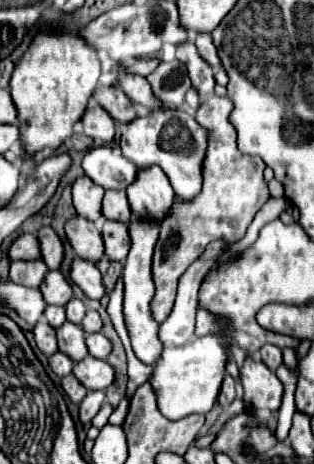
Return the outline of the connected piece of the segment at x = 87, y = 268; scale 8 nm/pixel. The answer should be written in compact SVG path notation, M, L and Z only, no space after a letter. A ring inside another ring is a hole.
M74 257L72 263L70 263L70 281L74 285L78 285L84 291L84 295L90 297L90 299L100 299L104 295L102 275L94 267L92 261Z

